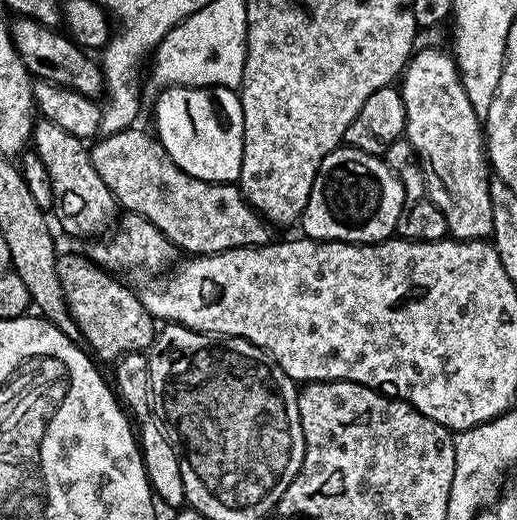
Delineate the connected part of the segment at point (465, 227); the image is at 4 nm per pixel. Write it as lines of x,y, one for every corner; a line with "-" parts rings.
420,50
410,57
399,82
407,112
404,137
415,148
421,171
425,173
425,191
435,208
443,212
449,234
462,242
492,239
491,167
482,119
471,108
471,100
467,100
452,53

